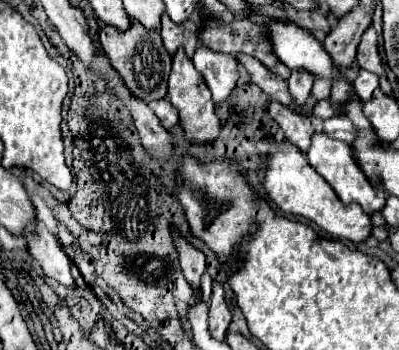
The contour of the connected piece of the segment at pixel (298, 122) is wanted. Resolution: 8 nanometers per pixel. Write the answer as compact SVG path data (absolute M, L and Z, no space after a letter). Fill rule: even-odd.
M272 100L268 102L268 114L272 120L276 120L276 124L284 130L286 140L290 140L294 146L298 146L302 152L308 150L308 144L312 140L314 128L310 122L310 116L302 116L296 114L292 108L282 106L280 102Z

